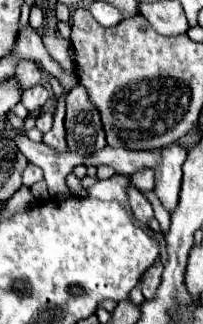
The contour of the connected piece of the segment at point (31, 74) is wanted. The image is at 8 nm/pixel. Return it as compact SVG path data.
M30 59L18 61L18 65L16 65L16 75L18 75L18 79L20 79L20 83L22 83L24 89L42 85L42 71L40 71L38 65L36 65L34 61L30 61Z

